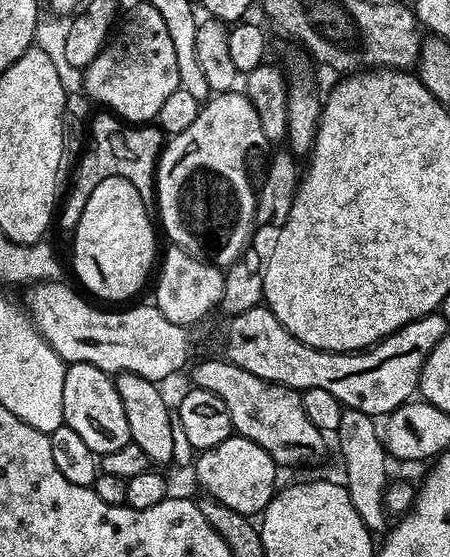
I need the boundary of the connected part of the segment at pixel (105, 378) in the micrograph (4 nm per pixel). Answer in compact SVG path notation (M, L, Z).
M69 364L65 370L65 385L62 393L64 407L64 424L70 430L76 431L82 442L96 452L97 457L114 454L114 450L122 450L122 446L132 443L130 438L130 422L126 422L126 406L122 406L122 398L116 389L116 381L109 373L98 366L89 364Z

